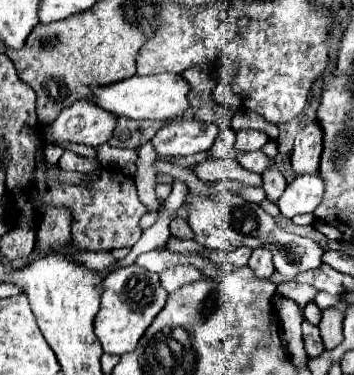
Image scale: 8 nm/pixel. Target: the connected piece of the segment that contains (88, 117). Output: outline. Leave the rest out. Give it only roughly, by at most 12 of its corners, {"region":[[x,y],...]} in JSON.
{"region":[[76,101],[52,123],[54,143],[98,147],[116,119],[90,101]]}

